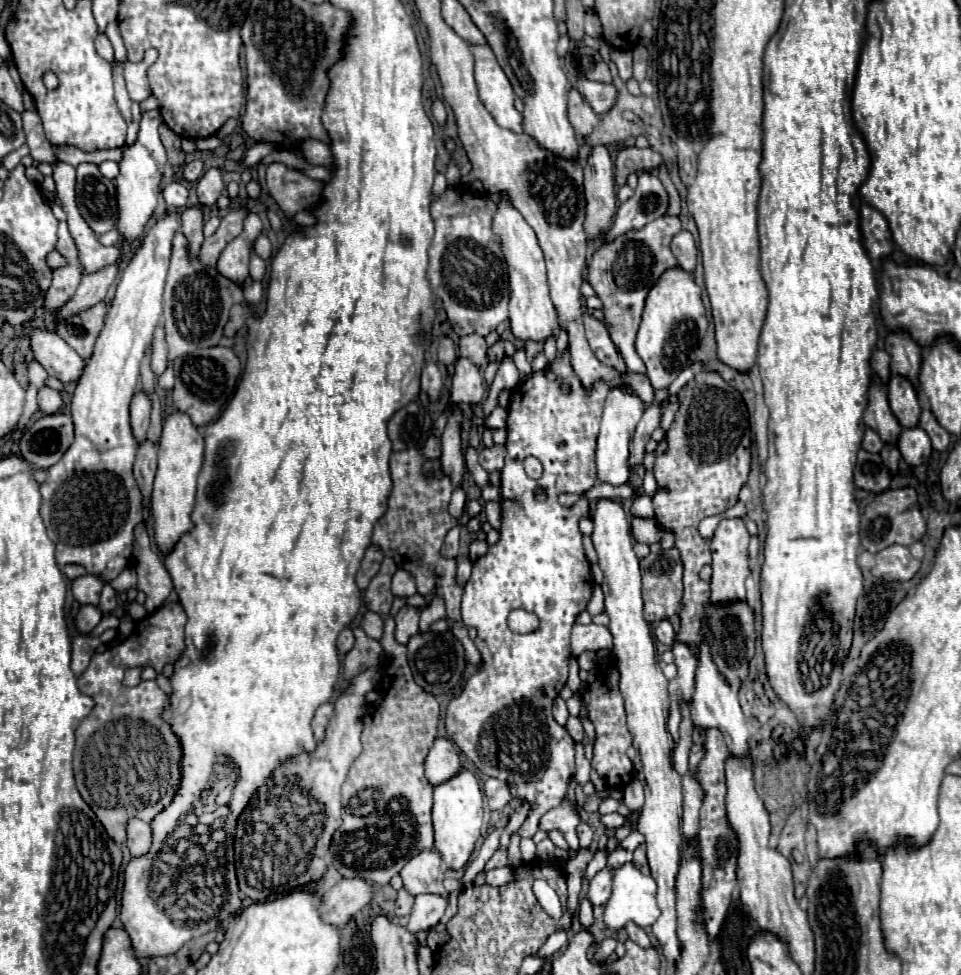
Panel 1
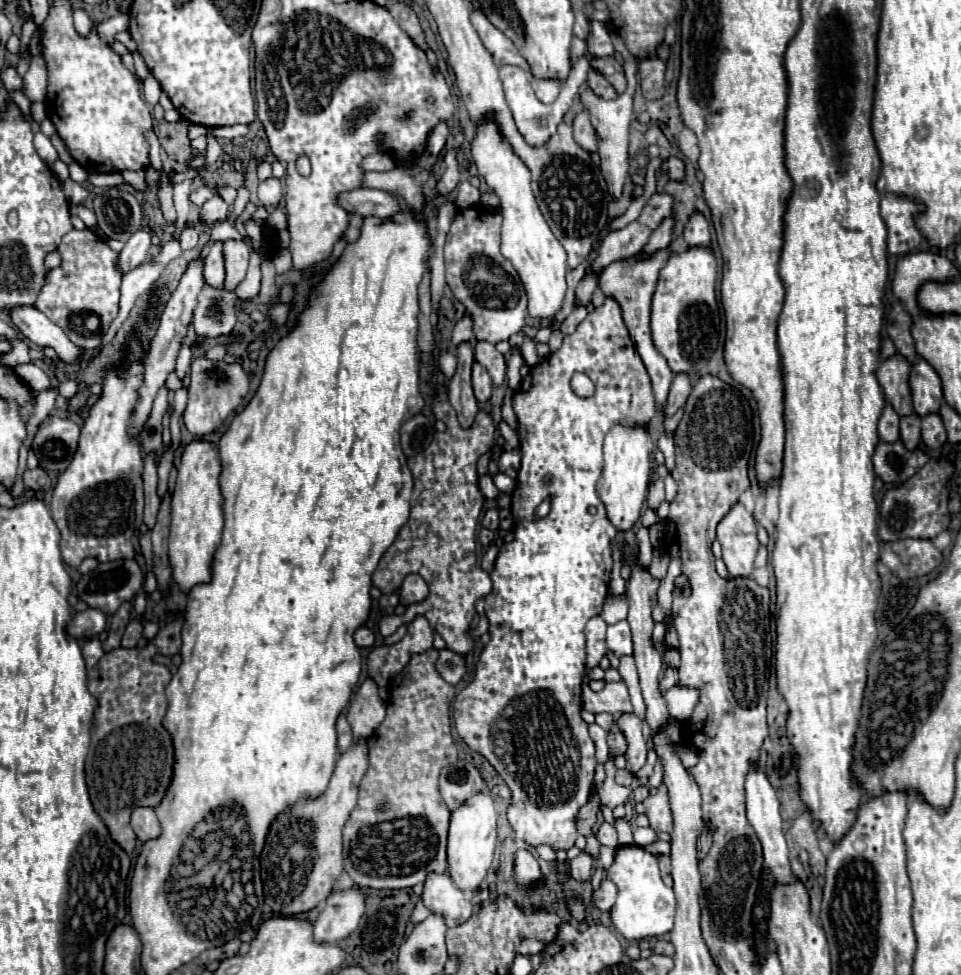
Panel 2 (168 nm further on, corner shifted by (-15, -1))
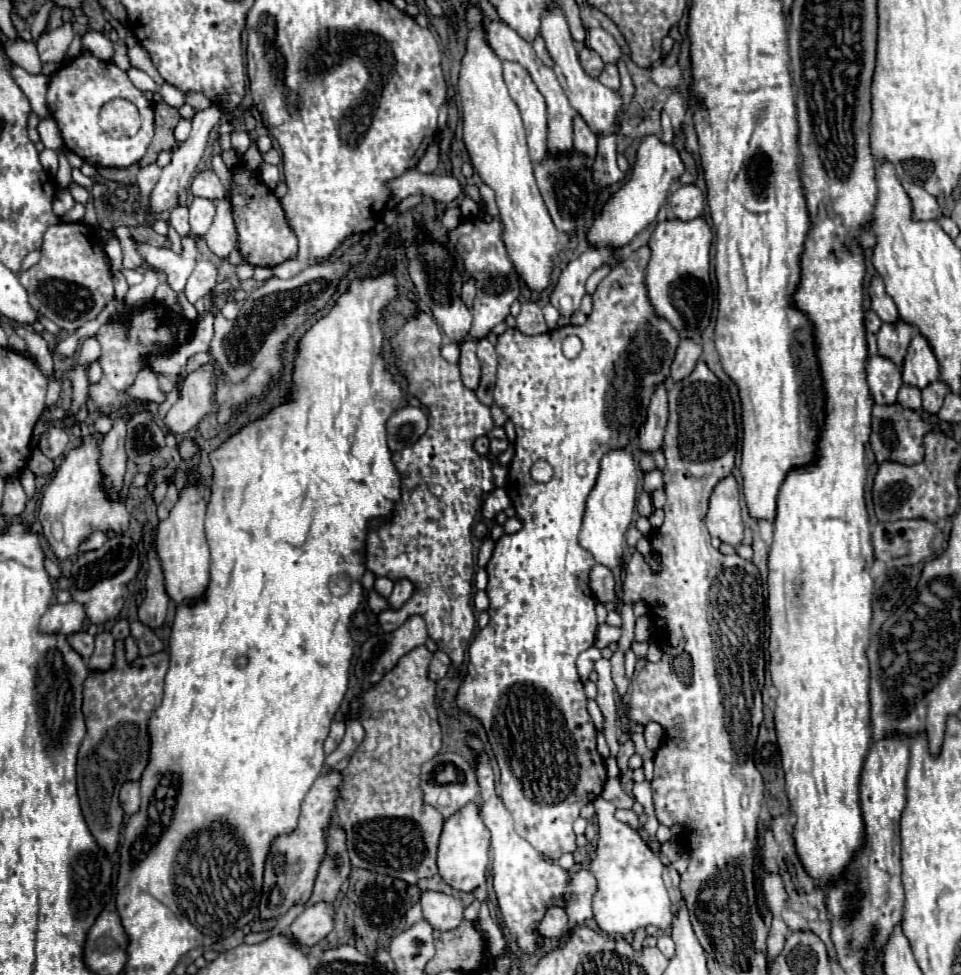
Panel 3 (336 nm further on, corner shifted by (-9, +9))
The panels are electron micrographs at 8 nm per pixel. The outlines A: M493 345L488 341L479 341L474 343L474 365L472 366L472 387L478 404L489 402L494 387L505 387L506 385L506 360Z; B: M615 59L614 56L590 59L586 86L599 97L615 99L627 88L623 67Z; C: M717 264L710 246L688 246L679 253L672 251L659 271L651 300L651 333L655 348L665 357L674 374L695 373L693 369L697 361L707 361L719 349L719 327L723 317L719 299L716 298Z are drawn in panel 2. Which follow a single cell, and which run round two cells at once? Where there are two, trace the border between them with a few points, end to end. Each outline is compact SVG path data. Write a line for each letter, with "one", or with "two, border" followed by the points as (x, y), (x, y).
A: two, border (476, 362), (486, 370), (494, 386)
B: two, border (591, 67), (598, 70), (618, 93)
C: one

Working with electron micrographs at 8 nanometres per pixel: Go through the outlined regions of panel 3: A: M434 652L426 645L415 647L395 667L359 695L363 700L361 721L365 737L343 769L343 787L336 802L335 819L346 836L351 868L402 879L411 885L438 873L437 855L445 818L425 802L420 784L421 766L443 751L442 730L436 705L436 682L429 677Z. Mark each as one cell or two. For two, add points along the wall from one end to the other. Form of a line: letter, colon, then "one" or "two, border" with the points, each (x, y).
A: one

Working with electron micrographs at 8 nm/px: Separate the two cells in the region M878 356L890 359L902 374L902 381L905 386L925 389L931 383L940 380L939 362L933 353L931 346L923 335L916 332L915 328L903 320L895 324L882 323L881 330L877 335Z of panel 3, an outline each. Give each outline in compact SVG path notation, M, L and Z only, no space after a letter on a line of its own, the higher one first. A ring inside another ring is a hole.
M903 320L895 324L882 323L877 335L878 356L890 359L901 370L915 333L915 328Z
M919 332L911 338L900 373L905 386L917 387L919 390L940 380L939 362L925 337Z

